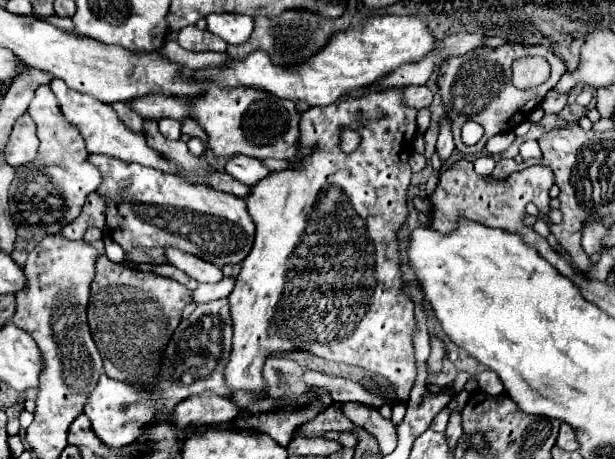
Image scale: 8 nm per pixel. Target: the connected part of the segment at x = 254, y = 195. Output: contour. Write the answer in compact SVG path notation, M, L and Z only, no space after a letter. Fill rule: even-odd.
M368 88L363 96L357 98L343 98L337 100L329 106L311 106L307 112L301 114L301 122L299 122L299 132L301 132L301 150L303 148L311 148L313 152L303 156L301 160L289 160L289 168L281 170L281 172L273 172L271 176L267 176L265 180L261 180L261 184L251 188L251 194L247 198L247 210L249 216L253 218L255 224L255 240L253 240L253 248L247 254L247 258L243 260L243 268L237 274L237 282L233 292L227 296L229 298L229 306L231 306L231 316L233 316L233 350L231 350L231 358L229 364L225 368L225 382L227 386L235 392L235 390L251 390L255 394L263 394L265 392L265 380L261 376L261 368L263 362L267 358L267 354L273 352L289 352L289 350L309 350L325 360L333 360L333 362L343 362L343 364L351 364L351 366L361 366L373 374L381 374L385 376L391 386L397 390L397 398L399 400L407 400L409 390L417 378L417 364L415 364L415 346L413 346L413 336L417 334L417 322L415 322L415 312L413 312L413 302L403 296L401 292L401 284L405 282L399 274L399 254L397 254L397 244L395 244L395 234L399 230L399 226L403 224L403 220L407 218L407 186L411 180L411 168L409 168L409 156L413 150L413 142L417 136L417 110L403 104L403 92L405 88L387 88L383 90L371 90ZM341 126L349 126L353 130L357 130L361 134L361 144L355 152L345 154L339 150L339 128Z

